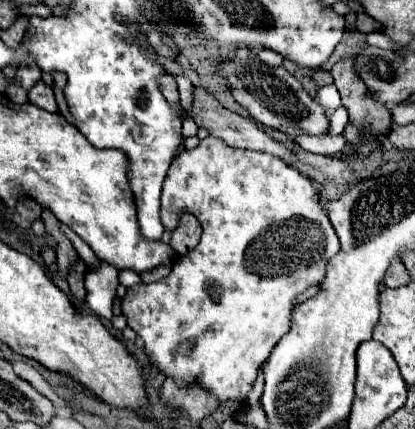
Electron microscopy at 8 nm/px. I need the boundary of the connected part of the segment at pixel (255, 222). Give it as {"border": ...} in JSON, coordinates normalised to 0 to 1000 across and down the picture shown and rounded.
{"border":[[[501,317],[492,326],[482,326],[482,336],[467,350],[439,350],[400,410],[395,424],[395,443],[390,443],[390,517],[405,536],[419,536],[419,517],[429,517],[429,503],[439,494],[458,494],[467,499],[482,522],[487,522],[487,555],[477,564],[477,573],[467,578],[467,587],[453,587],[448,597],[429,601],[424,615],[414,620],[414,634],[366,662],[337,662],[337,667],[318,667],[308,671],[304,690],[294,695],[294,732],[308,746],[308,760],[347,793],[347,821],[361,834],[361,844],[400,876],[414,881],[424,890],[424,900],[434,904],[458,904],[458,900],[482,900],[496,914],[506,914],[530,946],[540,946],[545,937],[578,937],[593,942],[598,932],[598,914],[607,909],[622,862],[641,848],[655,811],[670,802],[670,793],[694,779],[699,760],[704,760],[704,723],[718,709],[713,695],[742,676],[742,667],[766,667],[781,643],[786,643],[786,615],[800,597],[814,592],[819,583],[819,559],[790,513],[790,499],[771,471],[771,452],[757,438],[757,429],[718,406],[708,392],[689,387],[675,368],[655,368],[646,359],[627,359],[627,354],[588,354],[588,350],[569,350],[554,345],[549,336],[540,336],[540,326],[520,322],[520,317]]]}

